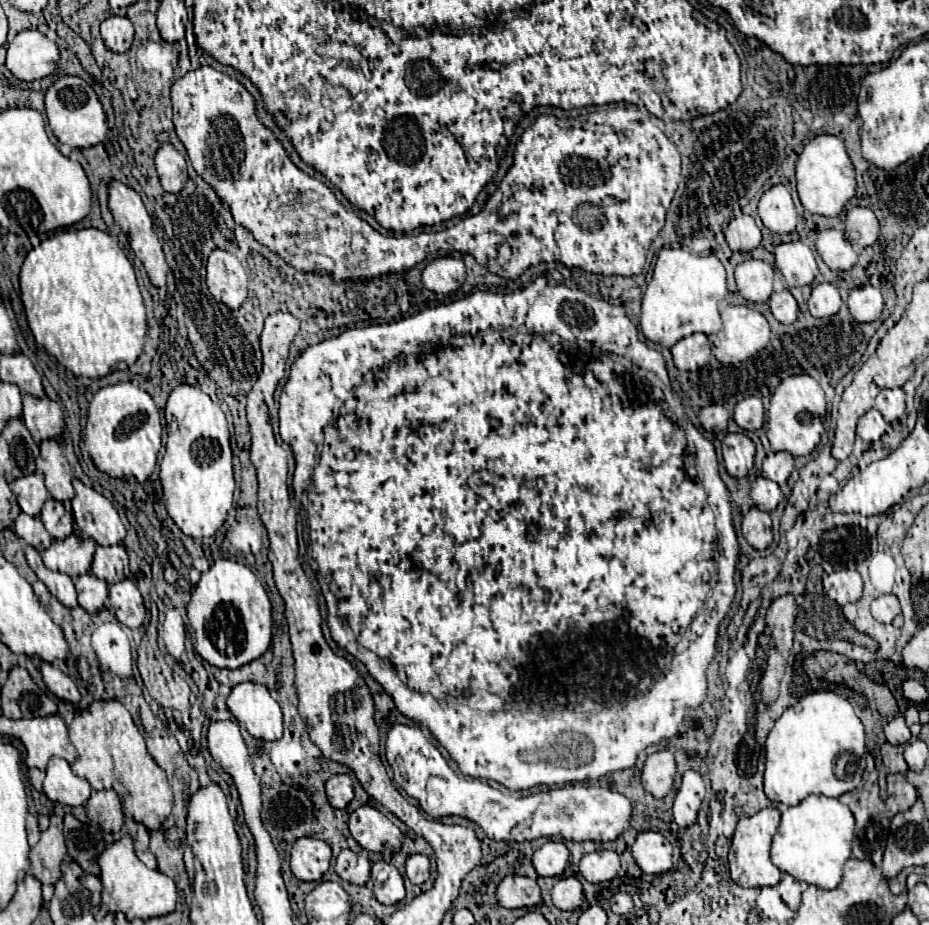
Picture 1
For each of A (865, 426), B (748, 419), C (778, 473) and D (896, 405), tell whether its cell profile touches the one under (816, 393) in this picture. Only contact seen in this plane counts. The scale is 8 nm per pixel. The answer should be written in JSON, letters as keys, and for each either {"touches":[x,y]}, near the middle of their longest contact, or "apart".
{"A":"apart","B":{"touches":[765,416]},"C":{"touches":[785,451]},"D":"apart"}

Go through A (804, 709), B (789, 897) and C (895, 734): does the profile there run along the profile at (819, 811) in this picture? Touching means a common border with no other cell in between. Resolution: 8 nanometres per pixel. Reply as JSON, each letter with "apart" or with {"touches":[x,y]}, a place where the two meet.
{"A":{"touches":[811,794]},"B":{"touches":[794,877]},"C":"apart"}

